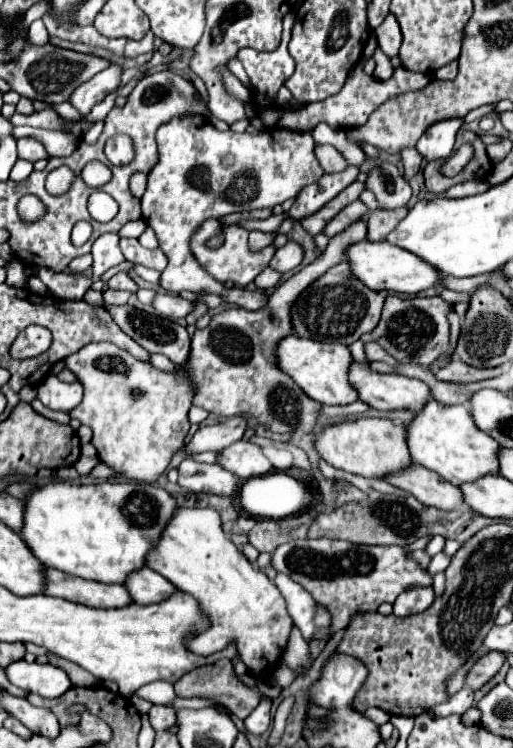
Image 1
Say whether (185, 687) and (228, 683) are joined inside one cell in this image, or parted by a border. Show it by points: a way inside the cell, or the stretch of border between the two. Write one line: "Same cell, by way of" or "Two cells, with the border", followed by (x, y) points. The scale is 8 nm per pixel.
Same cell, by way of (207, 690)

